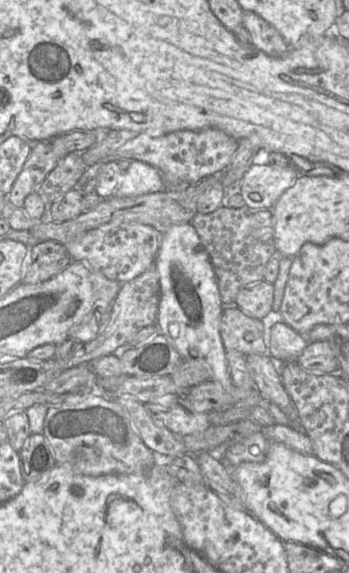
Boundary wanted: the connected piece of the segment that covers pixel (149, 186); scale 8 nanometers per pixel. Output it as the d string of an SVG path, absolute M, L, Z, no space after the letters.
M132 160L128 169L122 174L121 181L114 196L134 197L164 191L164 176L151 165Z

